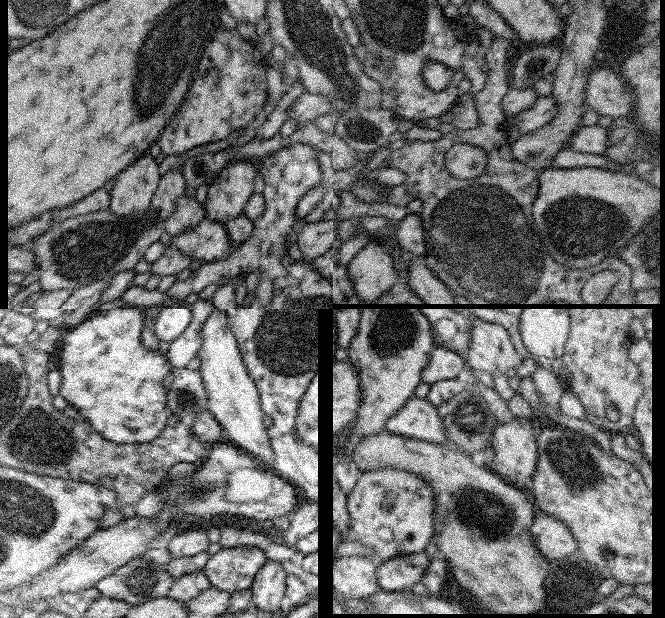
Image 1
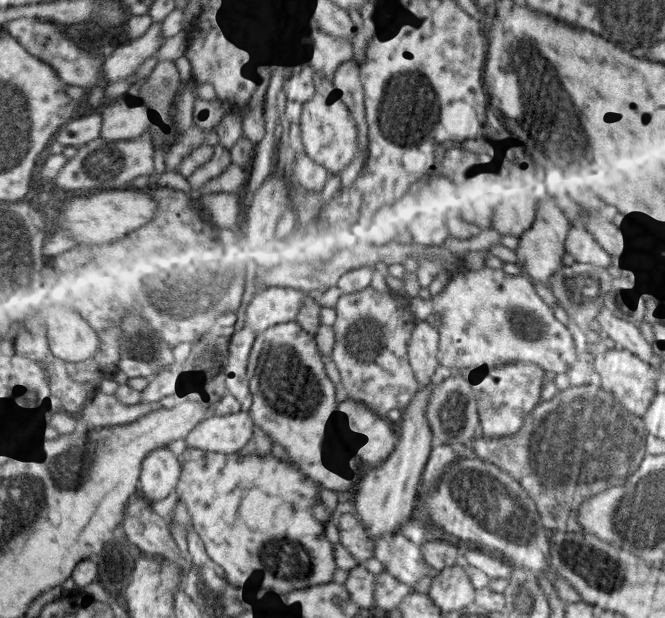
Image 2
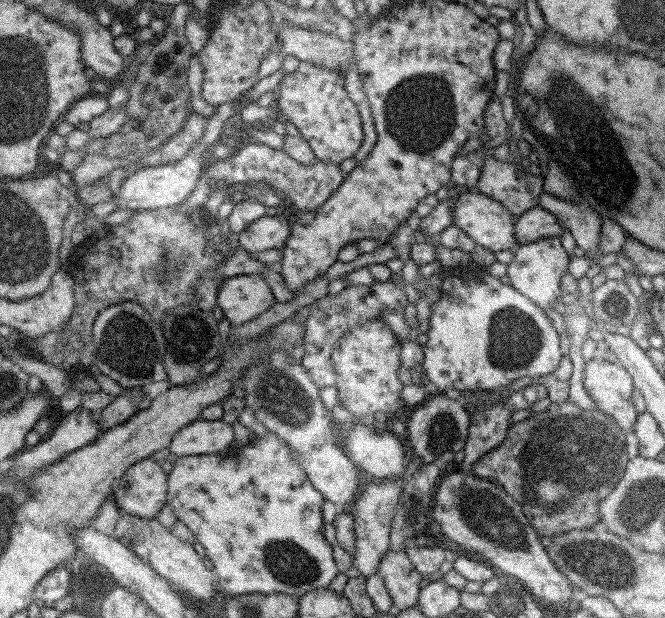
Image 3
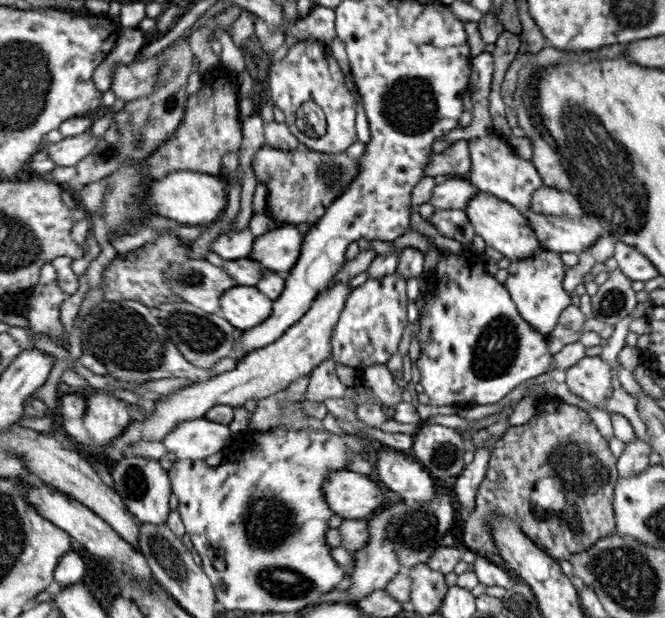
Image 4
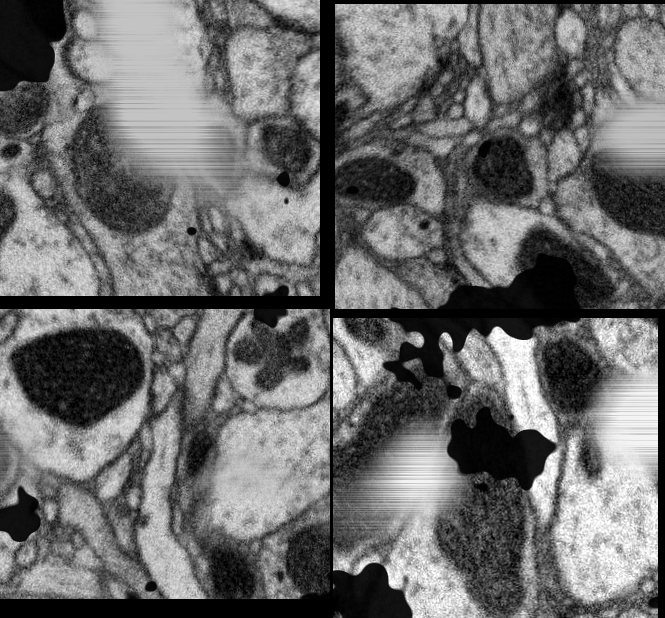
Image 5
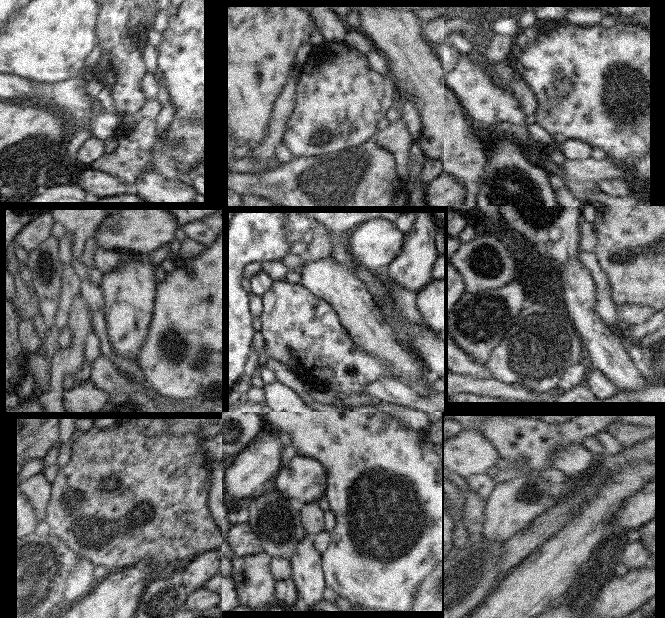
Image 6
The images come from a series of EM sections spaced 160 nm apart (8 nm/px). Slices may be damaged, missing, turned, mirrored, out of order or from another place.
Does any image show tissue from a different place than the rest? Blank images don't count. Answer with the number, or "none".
5

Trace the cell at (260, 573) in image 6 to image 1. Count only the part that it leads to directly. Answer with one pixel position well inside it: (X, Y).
(309, 519)

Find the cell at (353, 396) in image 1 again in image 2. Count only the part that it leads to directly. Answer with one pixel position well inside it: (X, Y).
(373, 438)

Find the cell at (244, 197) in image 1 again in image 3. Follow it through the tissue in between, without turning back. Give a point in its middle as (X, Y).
(488, 225)

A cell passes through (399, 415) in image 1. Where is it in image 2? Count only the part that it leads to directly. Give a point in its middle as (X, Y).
(229, 433)

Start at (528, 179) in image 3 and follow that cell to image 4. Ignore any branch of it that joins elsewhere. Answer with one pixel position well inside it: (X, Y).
(497, 170)

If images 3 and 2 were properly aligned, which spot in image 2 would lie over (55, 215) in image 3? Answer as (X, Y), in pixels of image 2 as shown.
(39, 231)

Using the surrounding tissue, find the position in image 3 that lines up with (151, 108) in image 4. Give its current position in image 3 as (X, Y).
(149, 107)

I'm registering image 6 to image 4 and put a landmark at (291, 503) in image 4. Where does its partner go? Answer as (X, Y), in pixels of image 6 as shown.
(364, 490)

